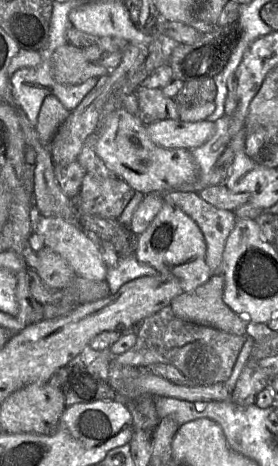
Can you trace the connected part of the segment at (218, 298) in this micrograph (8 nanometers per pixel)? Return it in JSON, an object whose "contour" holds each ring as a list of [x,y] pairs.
{"contour":[[[212,275],[203,285],[192,292],[183,292],[171,301],[174,314],[186,321],[212,326],[234,335],[246,335],[249,320],[247,317],[235,313],[223,300],[225,279],[223,275]]]}

